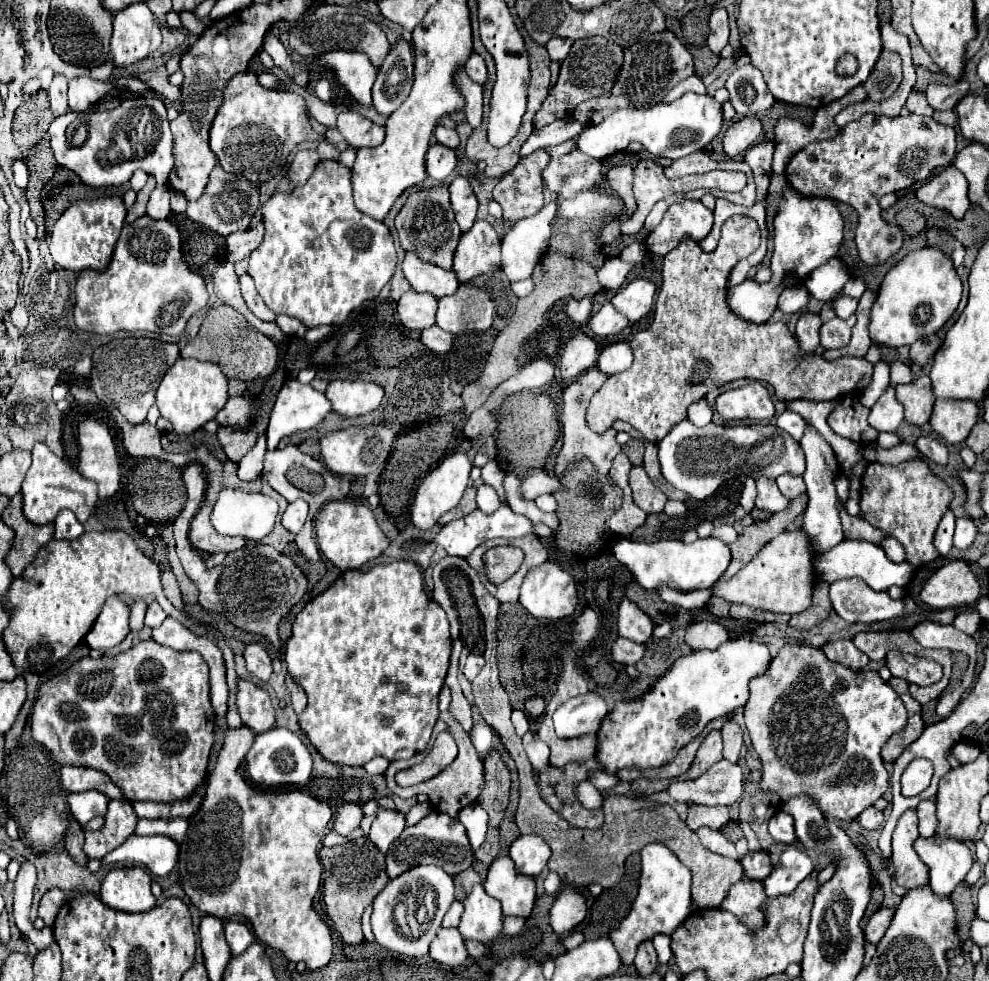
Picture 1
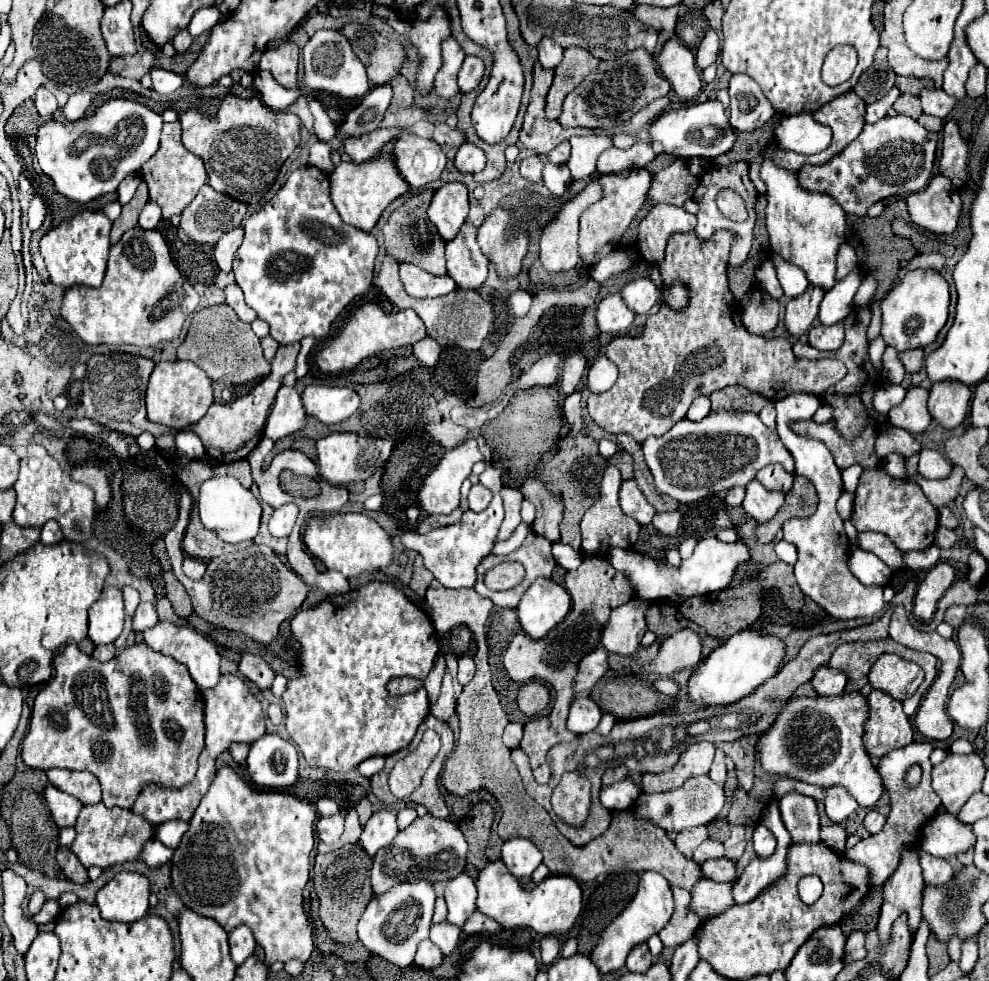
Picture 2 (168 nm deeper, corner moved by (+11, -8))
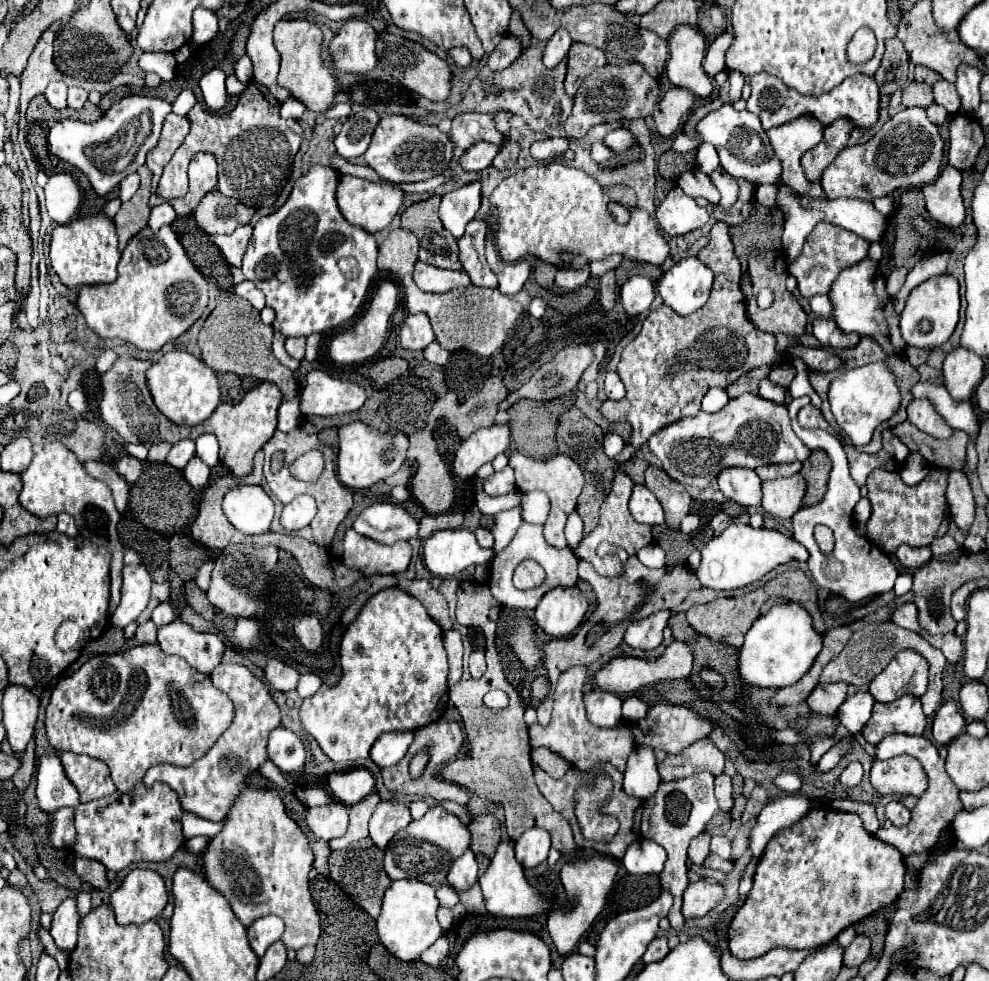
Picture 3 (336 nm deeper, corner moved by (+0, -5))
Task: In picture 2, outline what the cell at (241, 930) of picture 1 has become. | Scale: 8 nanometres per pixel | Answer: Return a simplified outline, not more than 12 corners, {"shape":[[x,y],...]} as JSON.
{"shape":[[248,925],[230,933],[230,953],[236,965],[254,953],[256,939]]}

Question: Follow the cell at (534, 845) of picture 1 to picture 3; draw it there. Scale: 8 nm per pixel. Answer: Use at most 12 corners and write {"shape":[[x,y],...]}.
{"shape":[[531,828],[515,840],[515,856],[525,868],[545,862],[549,832]]}

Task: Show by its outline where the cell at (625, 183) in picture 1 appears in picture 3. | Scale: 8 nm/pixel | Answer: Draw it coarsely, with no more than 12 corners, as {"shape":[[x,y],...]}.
{"shape":[[589,268],[557,270],[555,284],[565,290],[583,286]]}

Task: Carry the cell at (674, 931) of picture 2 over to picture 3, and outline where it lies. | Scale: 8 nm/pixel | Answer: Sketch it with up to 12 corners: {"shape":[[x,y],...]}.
{"shape":[[715,776],[661,782],[643,806],[641,834],[667,850],[661,886],[681,914],[687,846],[719,812]]}

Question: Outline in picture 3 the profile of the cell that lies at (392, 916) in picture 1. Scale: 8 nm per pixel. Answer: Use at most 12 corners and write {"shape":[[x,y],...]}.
{"shape":[[409,880],[385,890],[377,934],[399,960],[443,932],[435,888]]}

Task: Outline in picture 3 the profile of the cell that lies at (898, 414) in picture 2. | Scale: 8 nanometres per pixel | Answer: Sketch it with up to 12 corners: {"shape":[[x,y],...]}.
{"shape":[[911,400],[907,418],[919,430],[949,438],[953,428],[931,400]]}

